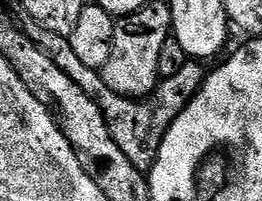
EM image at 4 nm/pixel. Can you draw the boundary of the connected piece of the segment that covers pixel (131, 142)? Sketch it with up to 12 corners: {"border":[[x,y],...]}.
{"border":[[22,25],[102,108],[110,136],[138,169],[204,83],[190,60],[143,100],[123,98],[86,68],[69,39]]}

